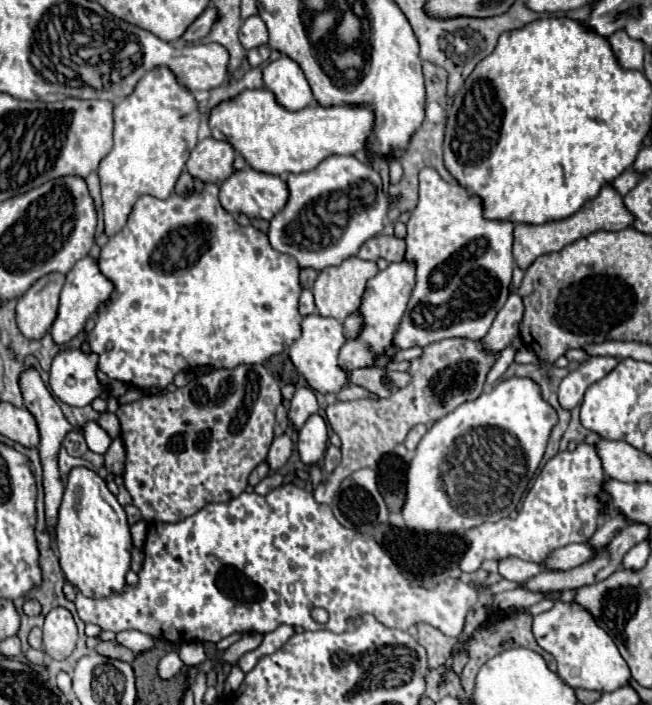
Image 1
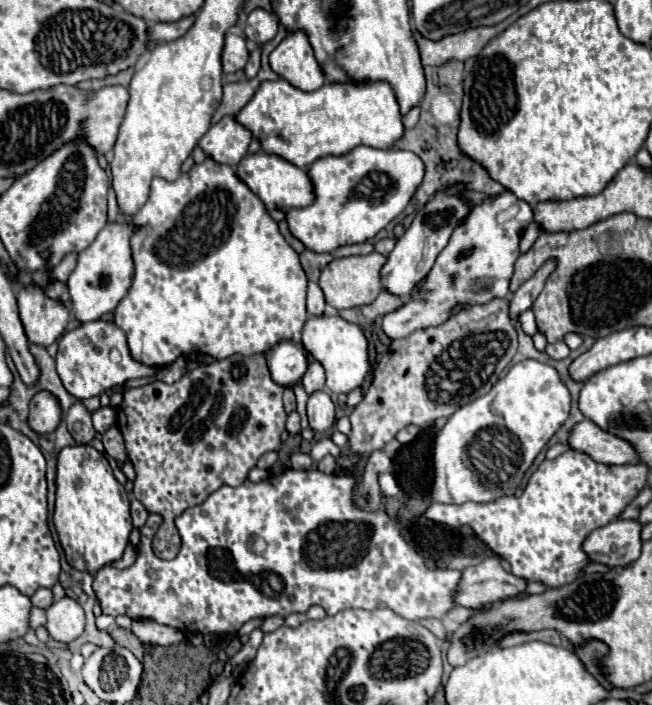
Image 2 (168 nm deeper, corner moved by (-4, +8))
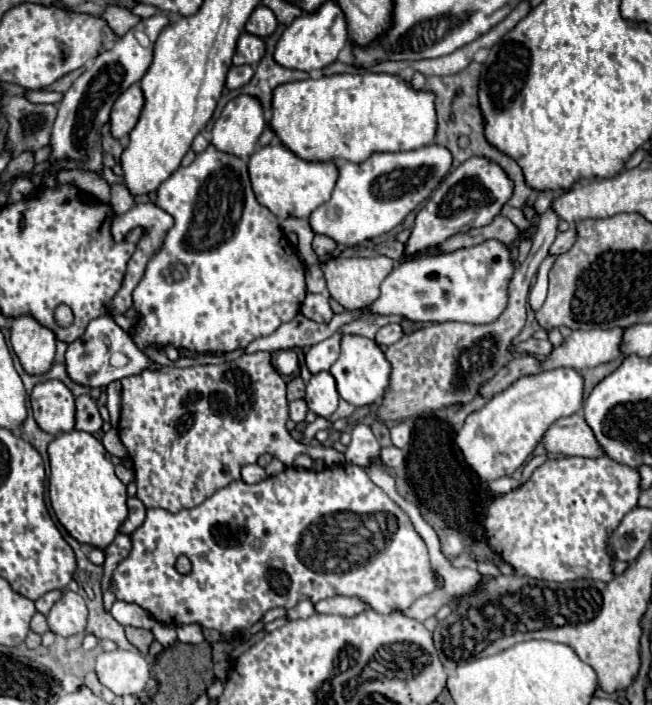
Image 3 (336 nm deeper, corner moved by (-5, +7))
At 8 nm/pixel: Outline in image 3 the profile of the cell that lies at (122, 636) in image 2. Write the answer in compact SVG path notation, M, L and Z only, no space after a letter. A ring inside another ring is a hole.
M126 627L126 637L128 637L128 641L130 641L134 647L138 647L144 655L148 653L150 643L154 641L152 631L148 631L148 629L138 629L138 627Z

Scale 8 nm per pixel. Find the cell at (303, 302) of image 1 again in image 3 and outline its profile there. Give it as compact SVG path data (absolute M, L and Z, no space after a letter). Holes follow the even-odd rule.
M308 293L300 307L300 313L316 323L330 323L330 319L334 315L334 311L328 305L326 295L320 295L320 293Z

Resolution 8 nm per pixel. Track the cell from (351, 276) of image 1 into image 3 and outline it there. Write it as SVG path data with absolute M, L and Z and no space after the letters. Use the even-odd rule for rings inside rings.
M384 255L370 257L370 259L362 259L362 257L338 257L338 259L332 259L324 267L324 275L326 275L326 281L328 281L328 293L340 305L344 305L348 311L364 309L364 307L372 305L378 299L380 283L384 281L384 277L392 269L394 269L394 261L390 257L384 257Z

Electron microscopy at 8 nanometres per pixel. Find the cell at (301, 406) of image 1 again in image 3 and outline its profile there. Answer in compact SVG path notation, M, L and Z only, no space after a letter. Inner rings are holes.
M336 331L332 337L312 345L306 353L306 365L310 369L310 373L318 373L318 371L326 371L332 367L332 363L338 359L340 355L340 341L342 341L342 333Z

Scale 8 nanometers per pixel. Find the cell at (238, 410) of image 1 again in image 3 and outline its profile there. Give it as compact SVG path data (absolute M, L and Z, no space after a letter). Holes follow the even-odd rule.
M244 353L234 361L220 365L192 365L186 369L168 367L162 369L144 369L138 375L122 379L122 415L118 433L134 461L136 473L136 497L148 507L160 507L166 511L180 511L186 507L200 505L216 489L226 487L232 481L240 479L240 469L264 453L274 455L284 465L300 453L308 453L312 459L324 459L326 465L336 467L344 465L344 453L326 447L310 447L294 441L286 429L288 419L288 401L286 401L286 383L282 375L272 365L272 353Z

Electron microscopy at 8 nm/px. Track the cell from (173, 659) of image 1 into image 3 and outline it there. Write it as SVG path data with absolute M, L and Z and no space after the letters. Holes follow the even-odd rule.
M154 623L152 633L156 637L156 641L162 643L162 647L170 647L176 643L176 629L172 625L164 625L164 623Z

